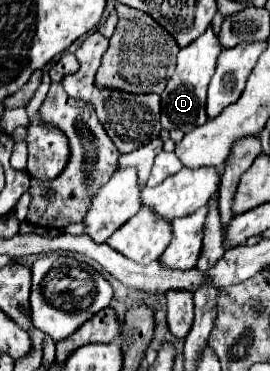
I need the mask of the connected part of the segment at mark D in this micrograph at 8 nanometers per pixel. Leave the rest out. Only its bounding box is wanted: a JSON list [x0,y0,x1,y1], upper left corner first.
[161,27,223,133]

